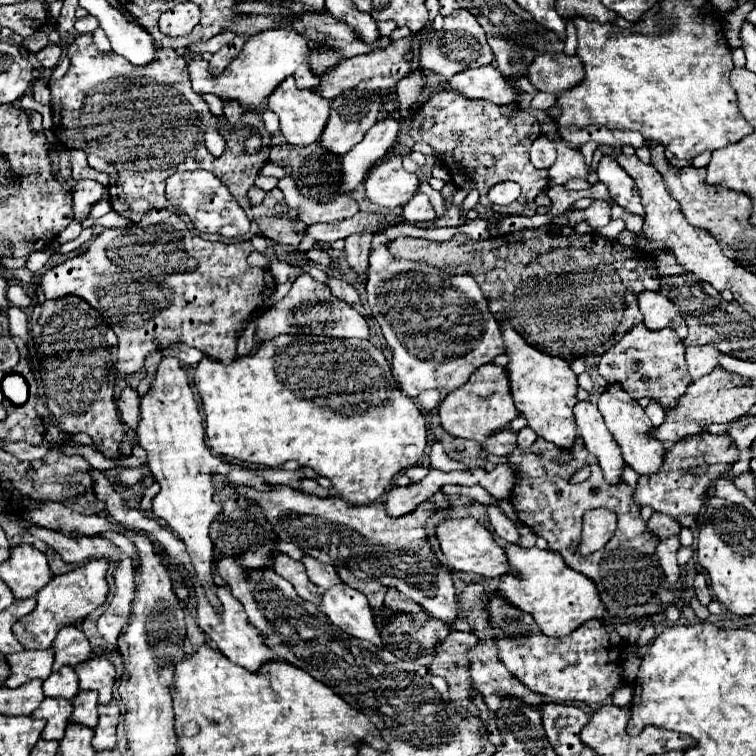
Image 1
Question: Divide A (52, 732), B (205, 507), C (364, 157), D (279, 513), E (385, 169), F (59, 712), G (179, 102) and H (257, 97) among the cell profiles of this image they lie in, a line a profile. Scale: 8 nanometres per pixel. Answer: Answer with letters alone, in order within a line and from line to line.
A F
B
C
D
E
G
H

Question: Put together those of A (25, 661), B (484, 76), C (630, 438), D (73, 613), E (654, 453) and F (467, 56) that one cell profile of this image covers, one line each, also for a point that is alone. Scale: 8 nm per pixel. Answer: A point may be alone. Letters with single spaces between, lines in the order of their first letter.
A
B
C E
D
F

